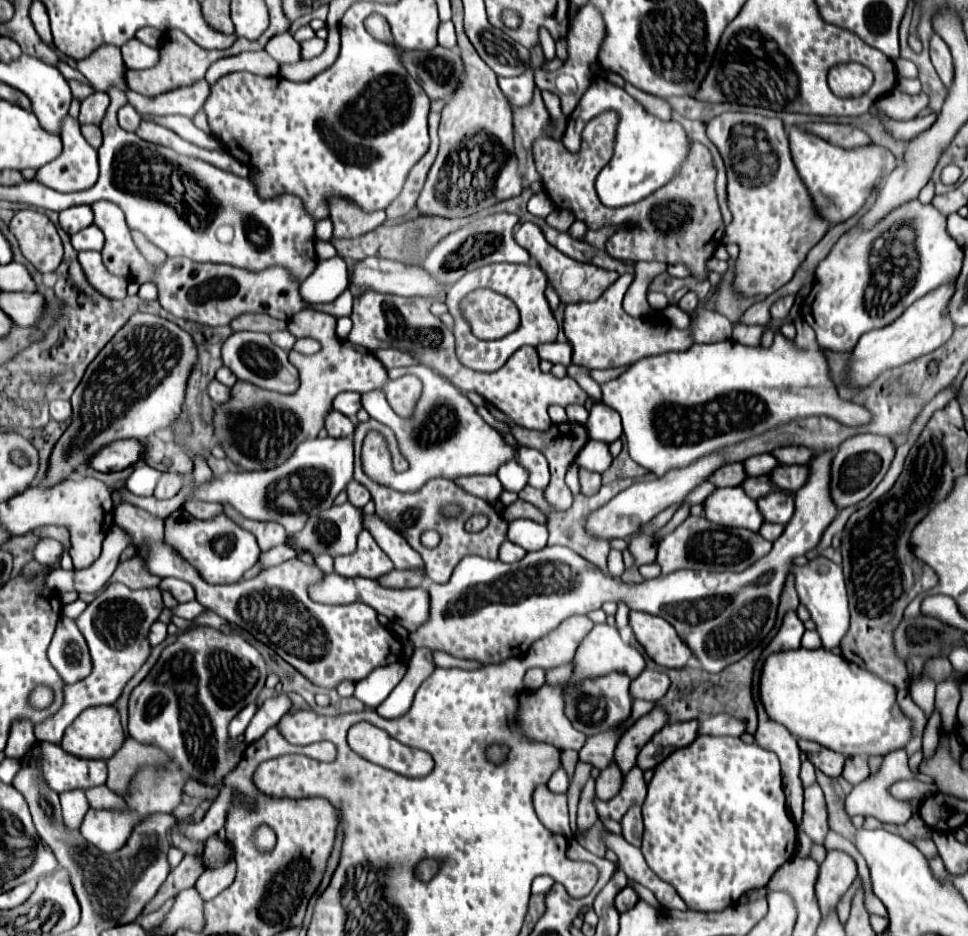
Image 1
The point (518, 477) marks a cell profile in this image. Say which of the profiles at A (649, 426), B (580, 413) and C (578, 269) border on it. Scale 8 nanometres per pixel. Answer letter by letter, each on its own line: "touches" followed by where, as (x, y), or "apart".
A: apart
B: apart
C: apart

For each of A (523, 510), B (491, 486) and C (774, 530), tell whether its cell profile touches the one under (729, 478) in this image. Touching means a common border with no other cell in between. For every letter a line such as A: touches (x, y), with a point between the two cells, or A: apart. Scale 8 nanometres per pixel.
A: apart
B: apart
C: apart

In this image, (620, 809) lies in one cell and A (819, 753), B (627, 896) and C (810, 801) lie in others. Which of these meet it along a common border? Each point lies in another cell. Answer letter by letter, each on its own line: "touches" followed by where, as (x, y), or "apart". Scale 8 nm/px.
A: apart
B: apart
C: apart

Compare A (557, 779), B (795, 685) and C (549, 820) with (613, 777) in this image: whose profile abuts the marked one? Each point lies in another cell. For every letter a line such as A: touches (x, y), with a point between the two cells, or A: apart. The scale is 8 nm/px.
A: apart
B: apart
C: apart

